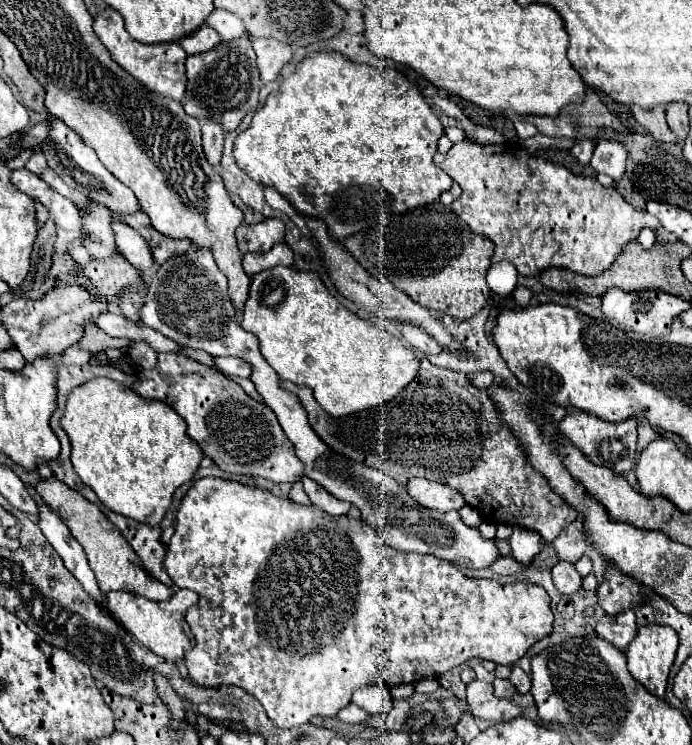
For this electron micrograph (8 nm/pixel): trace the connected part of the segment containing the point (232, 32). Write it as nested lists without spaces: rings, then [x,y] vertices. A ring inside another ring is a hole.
[[[214,9],[212,17],[208,17],[206,25],[212,25],[212,29],[216,29],[224,41],[232,41],[232,39],[238,39],[238,37],[252,39],[250,31],[244,27],[240,17],[232,15],[228,11],[222,11],[222,9]]]

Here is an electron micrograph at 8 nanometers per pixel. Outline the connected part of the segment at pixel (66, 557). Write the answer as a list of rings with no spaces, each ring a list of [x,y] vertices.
[[[36,497],[38,505],[40,505],[40,517],[38,517],[38,527],[42,529],[44,537],[48,539],[48,543],[56,549],[56,553],[62,557],[64,567],[80,581],[80,585],[84,587],[84,591],[102,607],[106,609],[106,595],[102,595],[102,591],[98,589],[98,581],[92,573],[92,569],[88,567],[86,561],[86,553],[84,549],[74,541],[74,537],[70,535],[68,527],[60,521],[60,517],[56,517],[56,513],[52,513],[52,509],[44,507],[44,501],[40,501]]]

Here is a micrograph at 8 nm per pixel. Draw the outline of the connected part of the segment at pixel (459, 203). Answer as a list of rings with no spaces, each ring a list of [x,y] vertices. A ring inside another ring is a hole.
[[[464,139],[454,143],[448,153],[436,153],[434,163],[462,187],[462,195],[452,203],[452,211],[468,223],[472,233],[484,235],[494,243],[492,263],[510,261],[520,275],[534,277],[540,269],[564,267],[576,274],[593,276],[593,272],[609,269],[624,245],[637,239],[644,227],[654,233],[662,229],[656,217],[634,209],[614,187],[602,187],[594,177],[574,175],[564,165],[532,157],[518,143],[480,145]]]

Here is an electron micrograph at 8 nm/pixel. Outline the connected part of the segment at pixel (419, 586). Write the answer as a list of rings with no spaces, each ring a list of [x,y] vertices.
[[[214,477],[198,479],[184,495],[180,509],[176,513],[174,535],[166,547],[164,571],[170,575],[176,587],[192,589],[198,593],[198,605],[194,605],[186,613],[186,621],[196,641],[194,649],[190,649],[184,659],[188,669],[188,679],[198,687],[208,687],[208,689],[220,685],[242,687],[246,693],[256,697],[266,709],[268,717],[278,727],[284,729],[304,725],[316,715],[336,717],[336,713],[350,703],[352,691],[368,683],[386,683],[390,687],[402,683],[414,683],[424,677],[438,677],[448,669],[458,667],[474,657],[510,667],[518,659],[522,659],[536,641],[550,635],[554,623],[554,613],[550,609],[550,595],[546,593],[544,587],[536,583],[528,581],[498,583],[494,579],[470,579],[458,567],[454,567],[444,559],[432,555],[404,553],[388,547],[380,537],[380,533],[376,533],[370,525],[364,525],[360,519],[350,519],[348,515],[328,517],[328,513],[316,509],[316,505],[304,507],[290,499],[280,499],[270,491]]]

